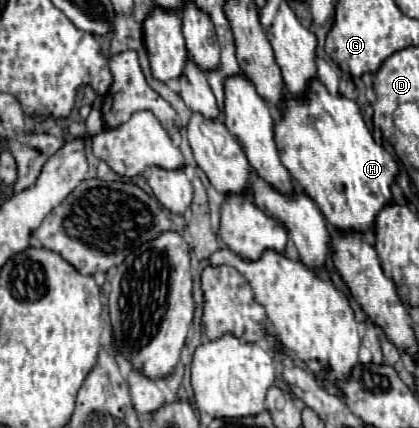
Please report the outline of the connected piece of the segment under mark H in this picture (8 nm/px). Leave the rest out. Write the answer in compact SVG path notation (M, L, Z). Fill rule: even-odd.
M313 78L301 96L281 100L281 114L273 124L273 134L283 166L315 200L331 226L339 230L373 230L375 216L393 200L391 184L397 176L397 162L383 146L375 144L353 100L331 96ZM321 124L327 126L321 130Z

